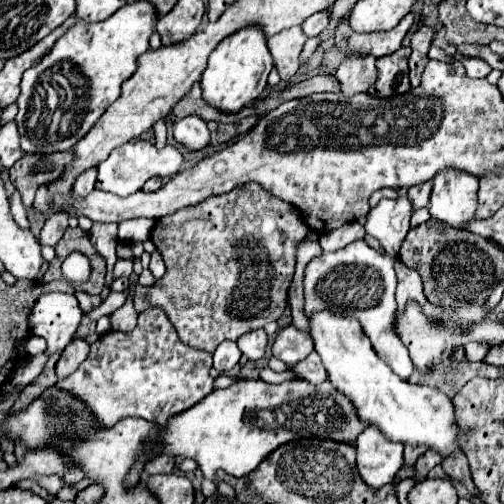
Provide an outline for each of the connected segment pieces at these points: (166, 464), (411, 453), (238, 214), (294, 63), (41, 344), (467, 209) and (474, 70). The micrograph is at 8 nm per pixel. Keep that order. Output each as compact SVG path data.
M158 455L158 457L154 457L152 461L148 461L144 465L144 471L148 475L152 475L152 473L174 473L174 467L176 467L174 457L170 457L170 455Z
M405 445L404 449L404 465L410 467L414 465L414 461L426 451L426 447L412 447L412 445Z
M256 183L166 215L152 229L152 241L164 257L166 275L152 287L138 285L134 307L136 311L162 307L182 343L214 353L222 341L236 341L244 333L280 319L288 305L286 289L294 277L296 249L306 231L306 223L290 211L288 203Z
M290 27L286 31L280 31L278 35L272 35L268 39L270 53L274 57L274 65L284 81L288 81L298 71L298 57L302 53L302 47L306 43L306 35L302 35L302 27Z
M32 335L30 339L28 339L28 343L26 343L26 351L28 351L28 355L38 355L38 353L44 353L47 348L47 342L42 337L36 337L36 335Z
M444 169L434 177L434 187L430 195L430 215L434 219L440 219L456 229L464 227L474 219L474 211L478 209L478 177L468 175L464 171Z
M472 57L472 59L462 59L462 63L464 63L464 67L466 67L466 75L468 77L486 77L490 71L492 71L492 67L484 61L484 59L478 59L478 57Z

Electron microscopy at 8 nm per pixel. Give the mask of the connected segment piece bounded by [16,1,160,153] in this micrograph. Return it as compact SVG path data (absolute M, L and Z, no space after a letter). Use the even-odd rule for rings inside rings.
M138 1L138 3L126 3L122 9L118 9L112 17L104 21L98 21L98 23L78 21L76 25L72 25L56 41L52 51L44 55L42 61L32 69L28 69L22 77L22 93L18 97L20 111L16 115L18 131L22 135L22 141L20 141L22 151L54 153L54 151L66 151L74 147L90 131L90 127L94 127L94 123L102 117L108 105L112 105L120 97L120 85L136 71L136 59L150 49L148 41L150 41L150 35L154 33L158 19L160 15L154 3ZM40 79L60 79L60 83L68 83L68 87L62 87L66 89L64 103L60 103L60 97L58 97L60 93L50 83Z

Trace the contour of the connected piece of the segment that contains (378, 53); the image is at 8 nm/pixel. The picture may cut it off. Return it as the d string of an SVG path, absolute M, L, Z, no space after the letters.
M408 13L398 23L398 27L394 27L390 31L358 34L351 29L349 17L347 17L340 23L336 33L348 38L350 53L368 53L374 57L384 57L384 55L390 55L396 49L400 49L404 37L412 25L414 25L414 13Z

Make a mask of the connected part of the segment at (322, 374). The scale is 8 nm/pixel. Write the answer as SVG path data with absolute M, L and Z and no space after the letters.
M314 351L306 361L302 361L302 363L298 363L296 367L294 367L294 371L296 371L296 377L302 377L302 379L306 379L306 381L310 381L310 383L322 383L322 381L326 381L326 369L322 367L322 361L320 361L320 355Z

